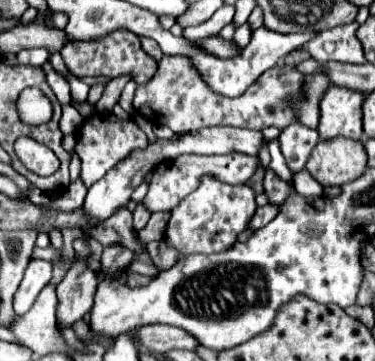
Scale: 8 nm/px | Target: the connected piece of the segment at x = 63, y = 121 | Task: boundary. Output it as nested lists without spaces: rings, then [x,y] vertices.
[[[71,104],[62,107],[59,128],[64,135],[76,133],[83,122],[84,118]]]

